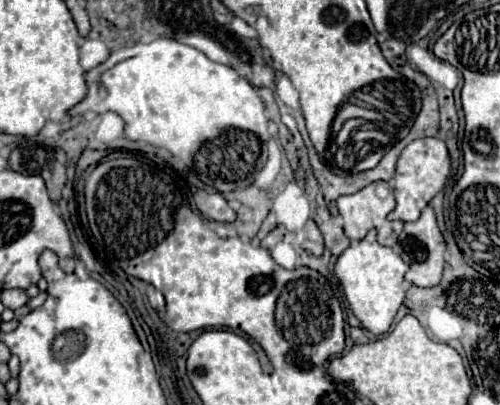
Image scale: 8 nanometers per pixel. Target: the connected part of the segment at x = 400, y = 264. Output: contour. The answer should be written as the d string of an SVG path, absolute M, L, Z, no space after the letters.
M371 230L367 236L359 242L353 242L335 264L335 276L339 284L343 286L345 298L349 302L349 308L361 322L361 326L373 334L385 334L389 326L393 324L393 318L403 304L405 288L403 288L403 276L409 270L409 266L399 258L399 254L393 252L393 248L381 246L377 242L377 232Z

